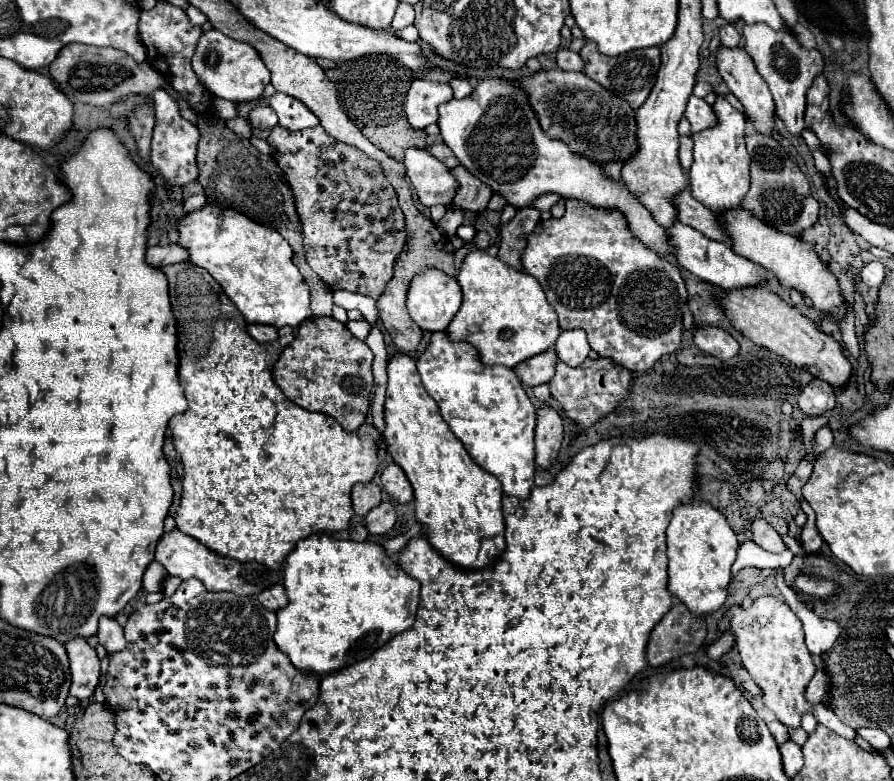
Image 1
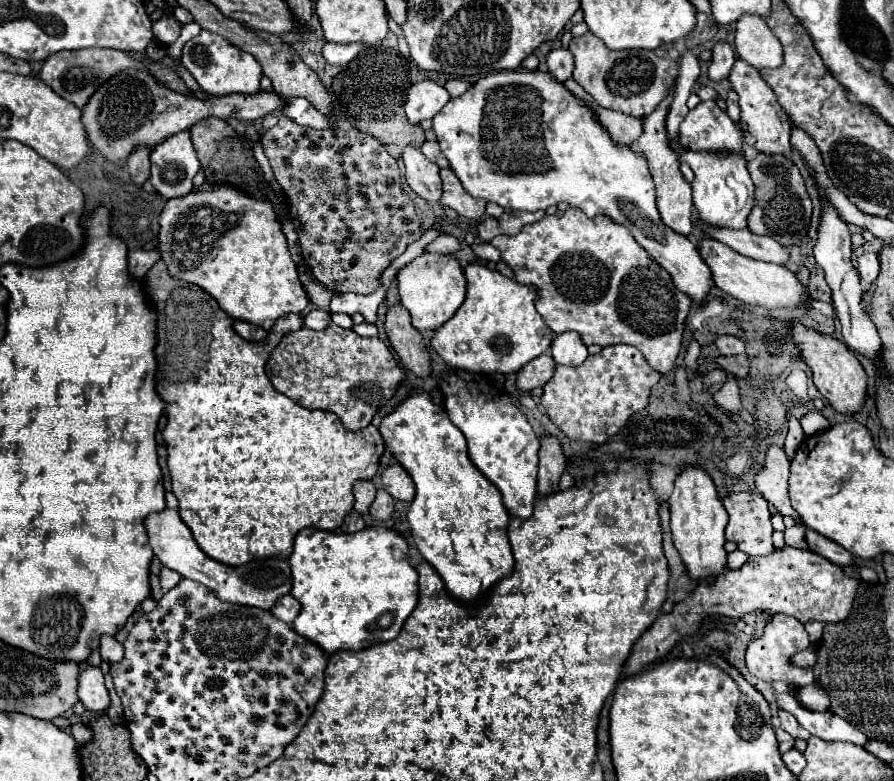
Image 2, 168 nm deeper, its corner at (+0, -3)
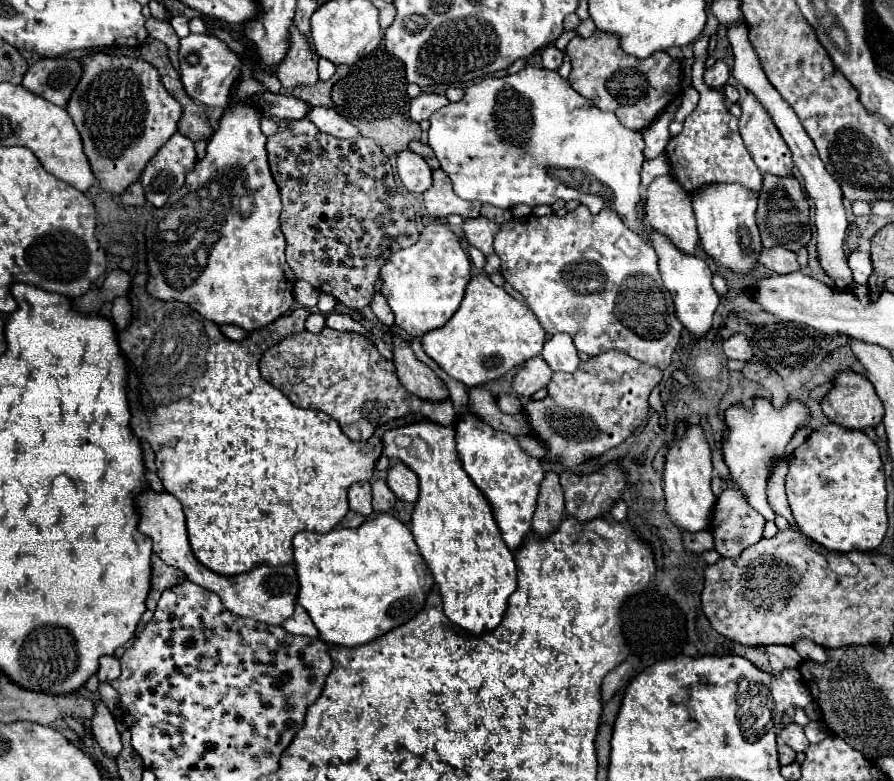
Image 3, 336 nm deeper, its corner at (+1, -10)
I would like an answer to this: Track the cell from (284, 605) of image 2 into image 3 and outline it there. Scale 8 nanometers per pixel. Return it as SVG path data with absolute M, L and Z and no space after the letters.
M296 604L296 610L294 610L294 616L288 618L282 628L286 628L290 634L300 634L300 636L308 636L308 638L318 638L318 630L316 626L312 624L312 620L308 618L308 612Z

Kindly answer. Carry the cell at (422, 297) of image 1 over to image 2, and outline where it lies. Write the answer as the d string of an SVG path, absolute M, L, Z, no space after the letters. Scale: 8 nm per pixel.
M425 251L415 261L399 269L397 279L399 279L401 305L409 309L413 327L417 331L439 329L443 323L447 323L457 313L457 309L461 307L465 299L465 277L463 277L457 257L453 255L437 255L437 253Z

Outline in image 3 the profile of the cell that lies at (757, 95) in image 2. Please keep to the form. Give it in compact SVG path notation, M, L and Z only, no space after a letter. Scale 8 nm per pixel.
M752 94L742 100L740 108L740 134L760 172L774 176L792 174L794 164L788 154L788 146L780 138L776 126L772 126L768 112L760 106L760 102L756 102Z

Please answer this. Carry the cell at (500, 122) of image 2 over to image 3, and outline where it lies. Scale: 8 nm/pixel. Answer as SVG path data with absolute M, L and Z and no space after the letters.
M526 66L518 74L484 78L468 86L460 102L450 102L432 114L428 138L428 144L440 160L442 170L454 184L454 192L464 200L480 200L500 208L512 208L514 204L522 202L534 208L538 204L554 204L562 198L566 202L580 200L592 214L598 214L602 208L616 210L632 230L638 230L652 242L660 258L658 264L662 282L672 296L676 318L682 326L694 338L702 338L710 330L712 316L718 306L718 294L710 284L712 272L708 264L698 256L680 254L676 246L672 248L662 234L656 234L652 226L646 224L646 220L638 222L636 204L642 196L640 170L644 162L642 134L620 126L616 114L596 108L592 100L578 94L558 72Z

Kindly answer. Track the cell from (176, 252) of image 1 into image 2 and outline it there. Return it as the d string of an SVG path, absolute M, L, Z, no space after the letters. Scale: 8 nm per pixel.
M137 249L129 253L129 273L135 279L143 279L145 273L161 259L159 251L145 251L145 249Z

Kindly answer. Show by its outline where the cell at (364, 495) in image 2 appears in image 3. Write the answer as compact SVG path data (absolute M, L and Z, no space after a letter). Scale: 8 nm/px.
M358 482L352 484L348 490L348 504L354 512L362 516L372 514L372 494L370 494L370 484L368 482Z

